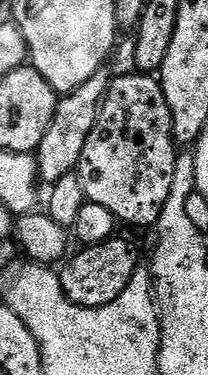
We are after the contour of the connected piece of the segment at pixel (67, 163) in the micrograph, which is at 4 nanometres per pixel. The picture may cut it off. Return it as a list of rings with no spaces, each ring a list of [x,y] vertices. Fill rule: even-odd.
[[[106,69],[97,71],[88,82],[81,84],[81,88],[58,99],[53,124],[49,124],[49,132],[45,132],[45,140],[41,140],[37,151],[39,176],[44,183],[53,184],[78,167],[81,152],[85,148],[85,140],[89,140],[89,132],[93,132],[93,124],[97,124],[99,119],[99,107],[107,97],[109,85],[107,73]]]

